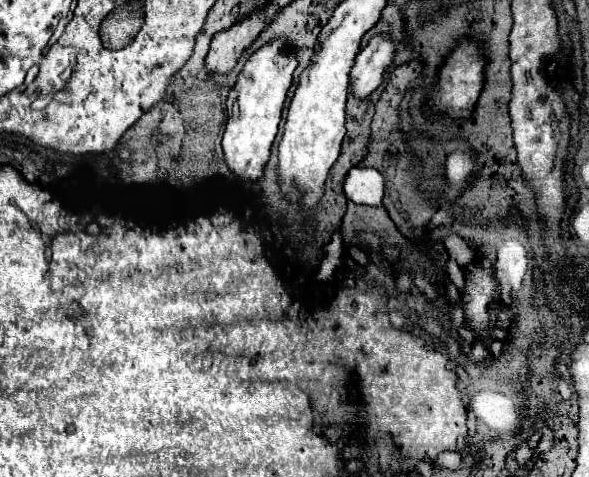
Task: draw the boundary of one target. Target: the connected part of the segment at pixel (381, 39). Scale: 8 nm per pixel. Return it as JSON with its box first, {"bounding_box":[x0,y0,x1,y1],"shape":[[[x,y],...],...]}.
{"bounding_box":[351,36,395,100],"shape":[[[375,36],[355,58],[355,64],[351,68],[351,94],[357,100],[367,98],[381,82],[383,72],[391,64],[391,58],[395,54],[395,46],[385,36]]]}

